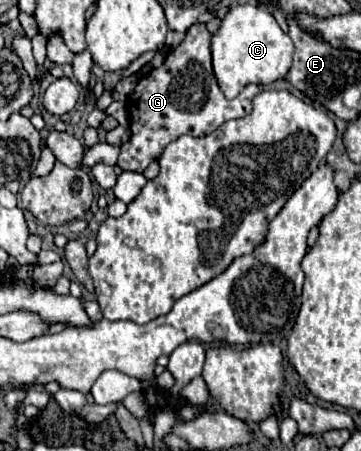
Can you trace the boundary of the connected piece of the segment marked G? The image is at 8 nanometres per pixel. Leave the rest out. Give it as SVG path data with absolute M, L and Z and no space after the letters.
M191 25L185 41L175 47L159 69L145 73L131 99L127 101L131 117L131 139L121 145L119 167L123 171L145 171L151 161L159 159L163 149L181 135L205 137L229 119L245 117L251 111L251 99L261 91L259 85L247 85L235 99L227 99L211 69L209 51L211 33L205 25Z

